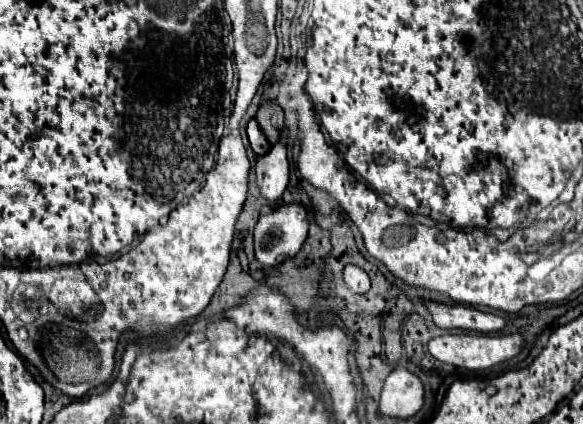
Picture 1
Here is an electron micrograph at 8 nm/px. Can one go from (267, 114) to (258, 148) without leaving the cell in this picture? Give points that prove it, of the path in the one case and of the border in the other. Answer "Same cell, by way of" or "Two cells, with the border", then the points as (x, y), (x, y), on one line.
Two cells, with the border (255, 118), (271, 146)

